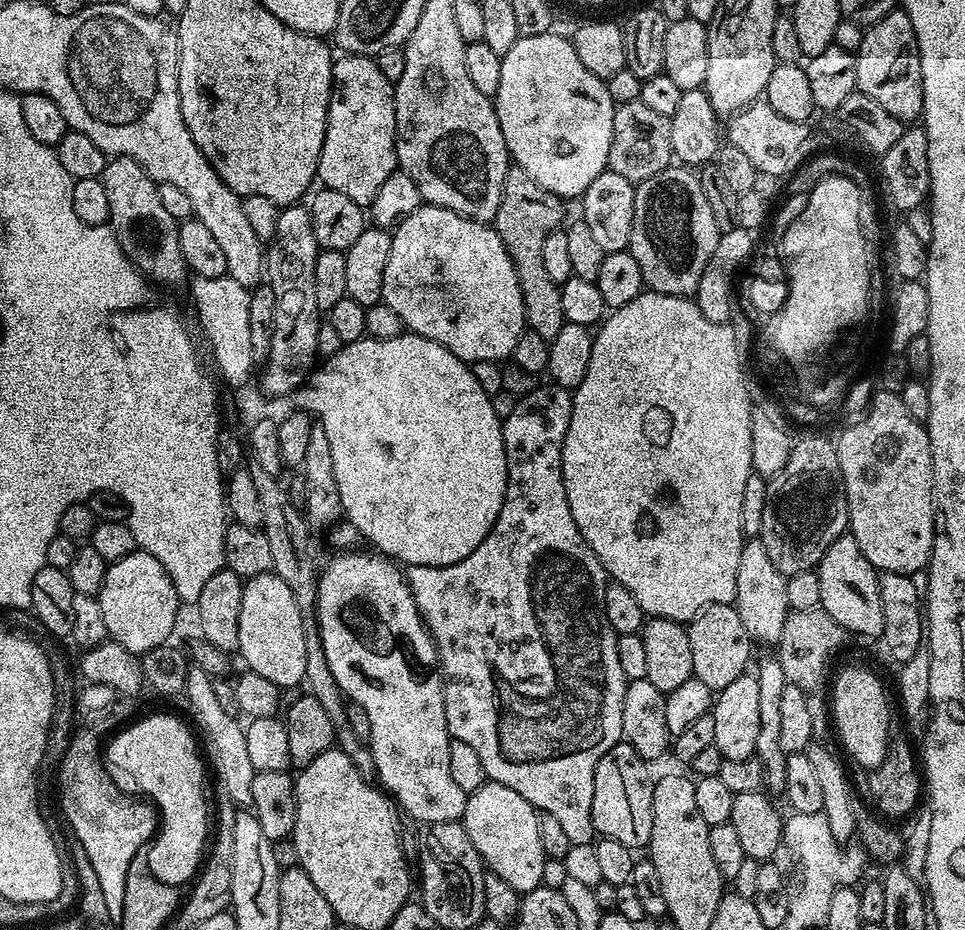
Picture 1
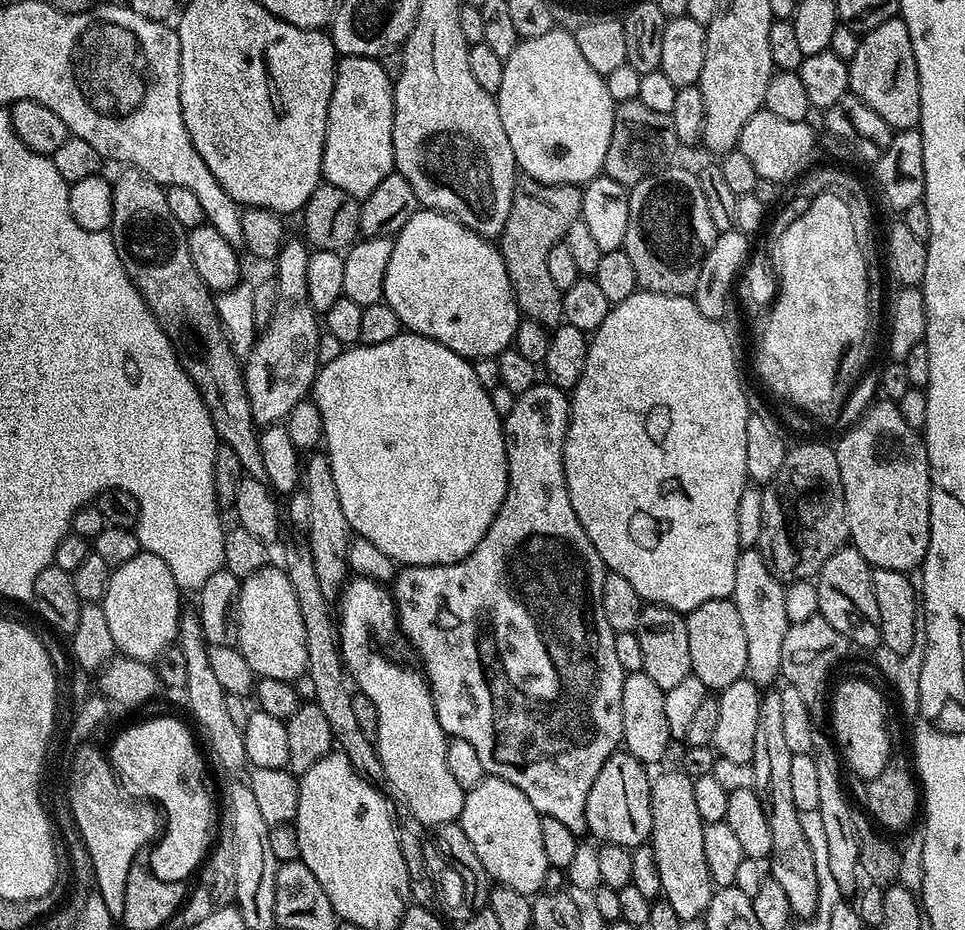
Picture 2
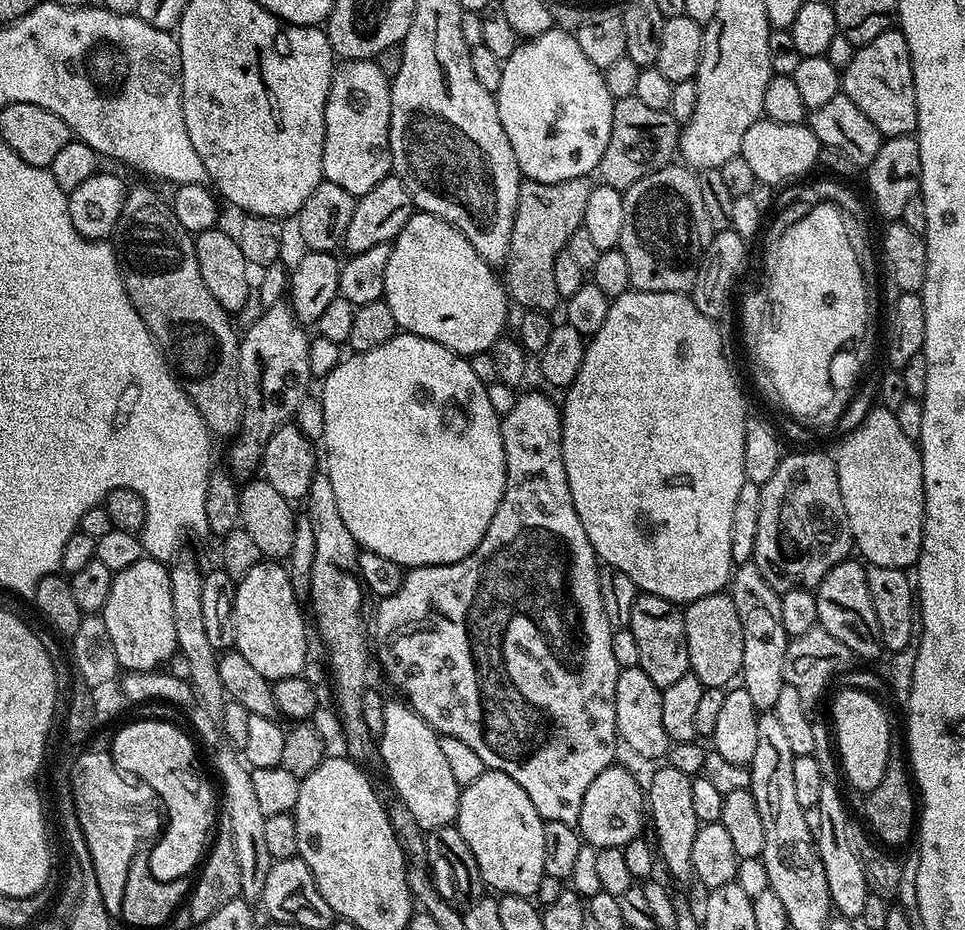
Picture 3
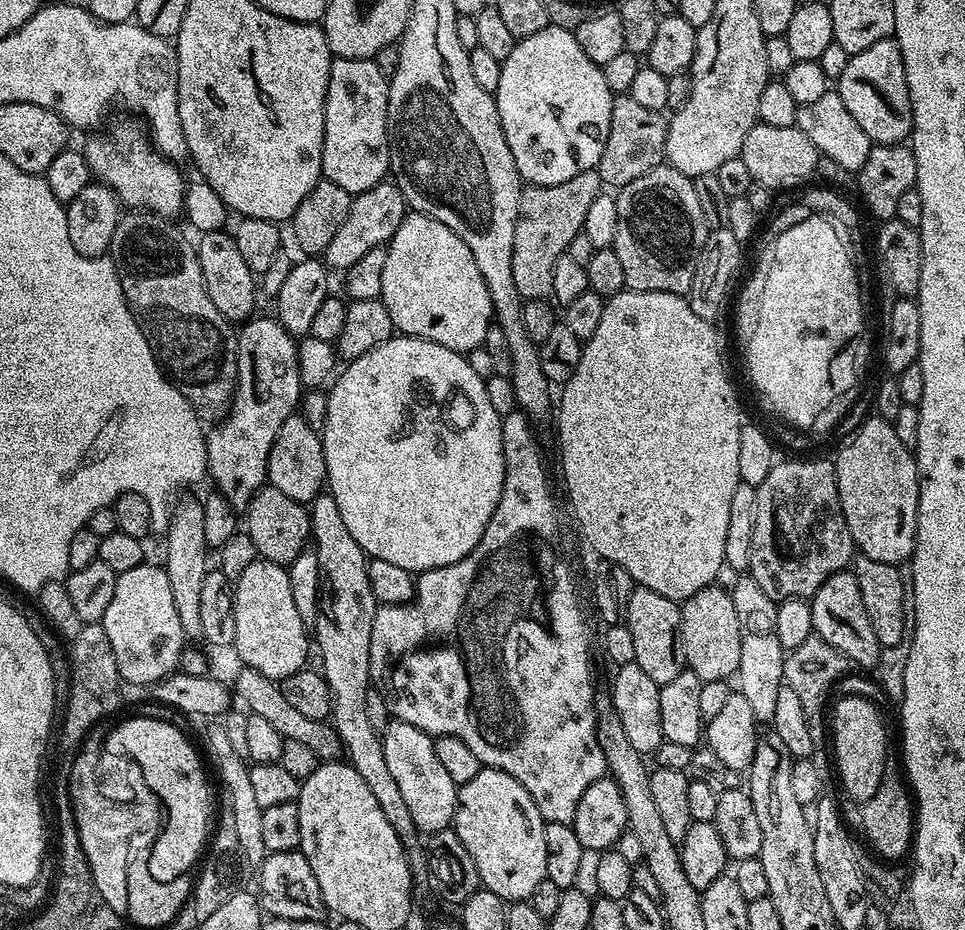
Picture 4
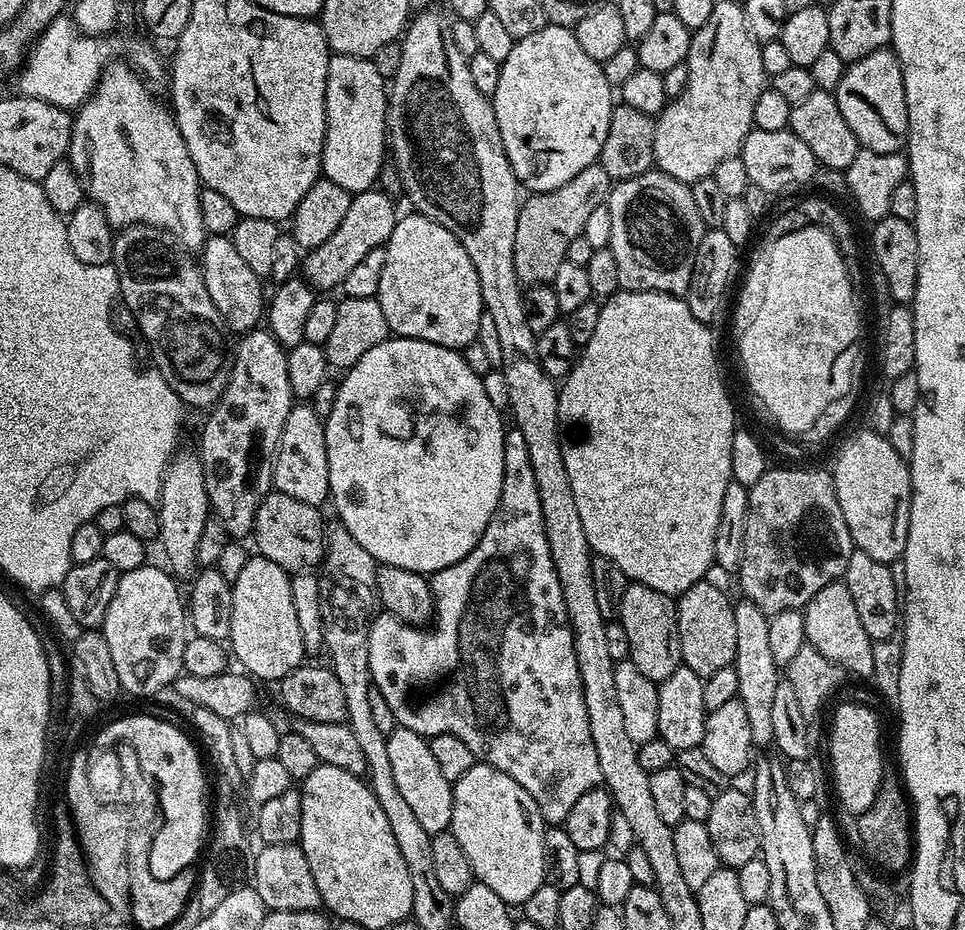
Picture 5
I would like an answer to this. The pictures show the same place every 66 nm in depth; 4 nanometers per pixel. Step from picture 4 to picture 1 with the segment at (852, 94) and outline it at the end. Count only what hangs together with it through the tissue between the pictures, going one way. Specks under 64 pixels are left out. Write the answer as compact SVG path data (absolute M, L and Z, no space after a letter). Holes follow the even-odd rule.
M904 11L886 14L878 22L864 29L862 46L856 53L858 82L856 91L874 98L886 114L905 122L916 122L924 111L924 87L922 86L922 62L914 26Z

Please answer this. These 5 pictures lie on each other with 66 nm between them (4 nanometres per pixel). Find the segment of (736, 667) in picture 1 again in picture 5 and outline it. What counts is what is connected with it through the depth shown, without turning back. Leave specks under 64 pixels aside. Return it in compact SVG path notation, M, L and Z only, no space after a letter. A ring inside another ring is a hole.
M707 578L700 580L690 590L679 593L676 600L678 642L681 643L683 667L694 670L702 678L714 670L733 667L738 646L738 630L734 626L736 604L728 592L710 586Z

